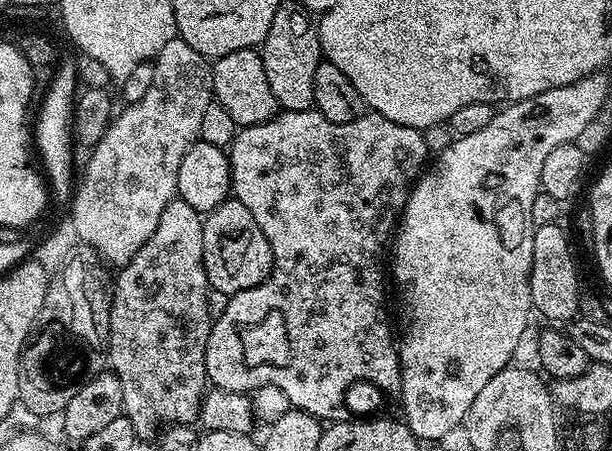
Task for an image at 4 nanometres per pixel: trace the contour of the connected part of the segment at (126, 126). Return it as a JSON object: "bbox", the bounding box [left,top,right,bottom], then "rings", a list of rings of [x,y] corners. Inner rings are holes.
{"bbox":[69,35,213,267],"rings":[[[177,35],[155,56],[153,62],[153,87],[145,91],[142,99],[130,102],[126,107],[114,114],[111,126],[105,131],[96,145],[90,150],[87,162],[82,162],[77,184],[69,202],[69,218],[74,224],[78,240],[97,250],[100,258],[108,266],[122,267],[127,265],[141,251],[141,247],[157,231],[157,223],[161,223],[161,211],[169,207],[169,203],[177,197],[177,171],[181,167],[181,159],[185,159],[185,151],[199,140],[201,118],[205,107],[213,100],[211,87],[211,65],[208,58],[201,56],[189,43],[185,43]]]}

